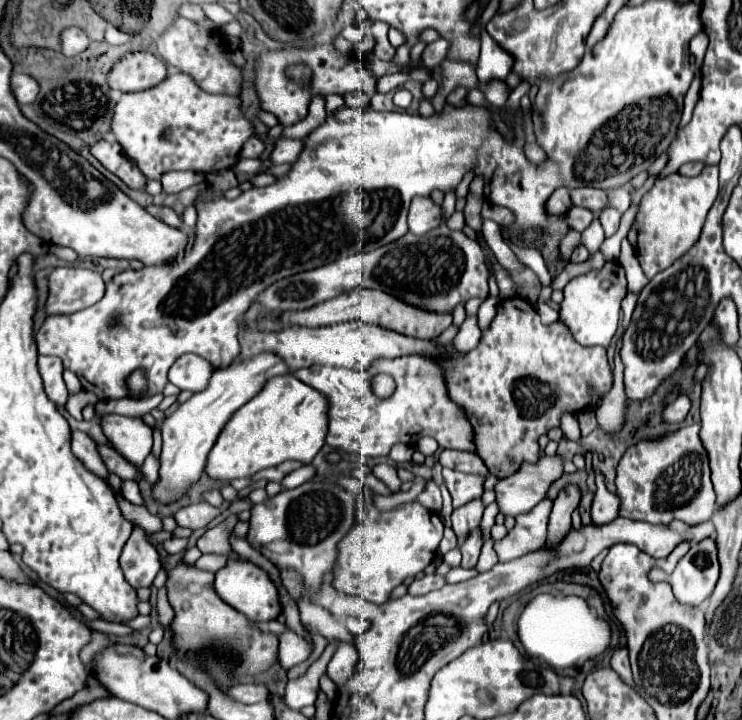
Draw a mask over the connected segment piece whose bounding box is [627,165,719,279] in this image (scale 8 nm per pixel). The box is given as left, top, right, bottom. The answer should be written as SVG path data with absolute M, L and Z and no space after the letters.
M715 165L703 167L701 175L695 177L685 177L676 172L655 181L651 191L643 195L639 203L639 213L627 239L633 245L637 259L649 279L673 265L697 243L707 211L713 205L719 191L717 173L719 169Z

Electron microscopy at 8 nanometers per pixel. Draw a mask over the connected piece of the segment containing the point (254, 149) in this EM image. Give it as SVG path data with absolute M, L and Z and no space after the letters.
M249 137L245 141L245 145L241 147L241 157L259 157L263 153L263 149L265 149L265 145L263 145L261 139Z

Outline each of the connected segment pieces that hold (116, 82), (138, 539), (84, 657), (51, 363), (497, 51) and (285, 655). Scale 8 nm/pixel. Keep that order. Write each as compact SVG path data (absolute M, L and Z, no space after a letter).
M135 51L135 53L127 53L121 61L113 65L113 69L107 75L107 83L111 89L131 93L131 91L155 87L165 77L167 77L167 69L153 53Z
M133 527L133 533L129 541L123 547L121 553L121 569L125 573L125 579L131 587L151 587L153 579L157 577L161 563L159 553L153 545L145 541L145 531L141 527Z
M93 631L93 639L91 639L91 643L81 651L81 661L83 661L85 665L89 665L91 659L93 659L103 647L107 647L107 645L111 645L111 641L107 641L107 637L105 637L103 633Z
M39 357L39 375L47 397L63 407L67 403L67 387L63 383L63 363L57 357Z
M485 25L481 29L481 57L477 63L477 79L481 83L503 81L513 67L513 57L503 51L487 33Z
M285 631L279 641L279 663L283 669L303 663L311 655L311 645L293 631Z

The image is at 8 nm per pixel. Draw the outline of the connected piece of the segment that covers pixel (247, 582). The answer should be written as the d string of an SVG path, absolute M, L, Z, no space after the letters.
M229 561L223 569L215 573L215 591L227 603L233 605L239 613L243 613L249 621L269 621L273 615L279 615L279 593L269 575L247 561Z

